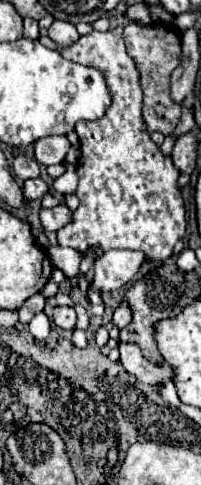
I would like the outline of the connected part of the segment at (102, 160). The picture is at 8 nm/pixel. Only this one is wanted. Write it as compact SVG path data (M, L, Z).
M115 27L105 33L89 33L79 37L77 43L61 51L63 57L81 63L85 67L93 67L105 75L105 83L113 95L109 111L101 119L95 121L81 121L77 123L75 131L81 143L81 157L77 161L77 175L79 185L75 195L79 197L79 207L73 211L71 223L57 231L57 241L61 247L73 247L81 255L97 257L109 249L135 249L145 253L147 261L165 261L173 253L173 245L185 235L185 207L181 189L177 185L179 171L175 169L173 161L161 153L161 149L151 141L145 121L141 117L143 107L143 93L139 91L139 71L133 59L125 51L123 43L123 29Z

